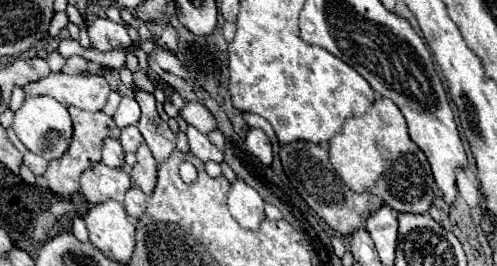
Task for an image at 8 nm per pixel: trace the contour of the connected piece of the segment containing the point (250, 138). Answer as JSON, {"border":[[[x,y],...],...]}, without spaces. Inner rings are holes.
{"border":[[[252,128],[252,130],[246,134],[246,146],[248,146],[248,150],[250,150],[264,166],[272,166],[272,146],[270,146],[268,136],[266,136],[262,130]]]}

